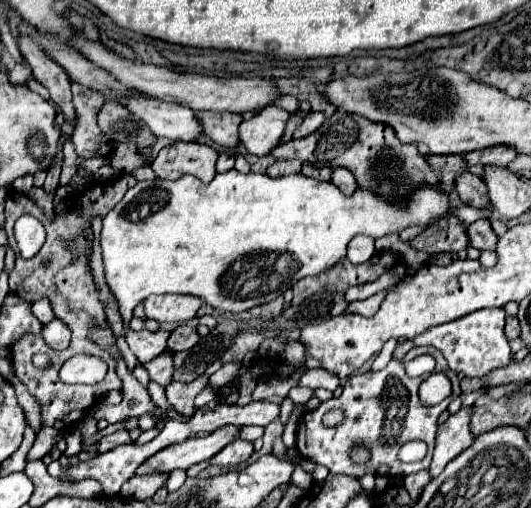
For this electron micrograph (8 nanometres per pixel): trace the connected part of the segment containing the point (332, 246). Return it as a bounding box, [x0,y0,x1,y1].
[100,170,454,320]

